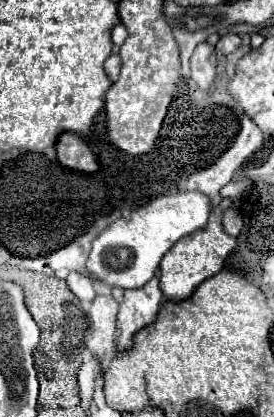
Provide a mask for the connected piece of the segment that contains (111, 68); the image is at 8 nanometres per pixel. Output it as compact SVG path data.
M119 53L111 55L111 57L105 61L105 73L109 75L111 81L117 81L117 79L119 79L119 73L121 73L121 57L119 57Z

